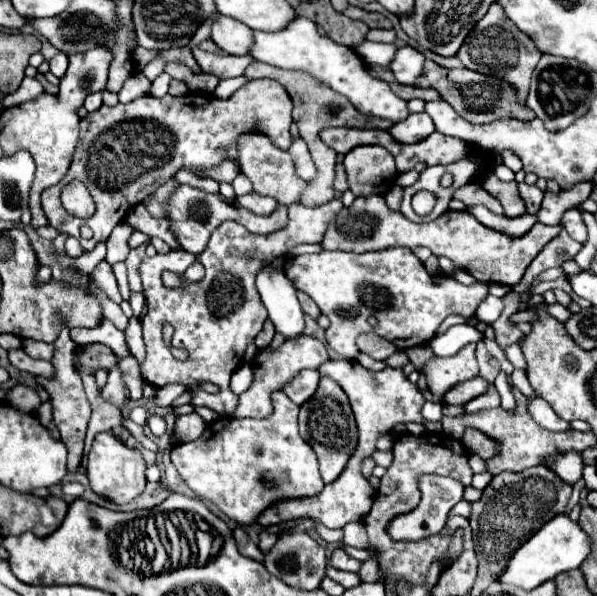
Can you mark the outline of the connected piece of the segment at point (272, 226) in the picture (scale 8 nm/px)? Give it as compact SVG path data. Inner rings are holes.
M178 185L176 191L168 197L166 219L170 223L170 229L174 231L174 237L178 239L180 247L194 253L194 255L198 255L206 247L206 243L208 243L212 231L218 227L218 223L222 223L226 219L242 223L250 233L268 235L268 233L274 233L274 231L286 227L288 211L286 211L286 207L278 205L274 213L270 213L266 217L260 217L260 215L244 209L242 205L238 205L236 199L226 199L220 193L204 193L204 191L196 189L196 187L190 187L190 185Z

